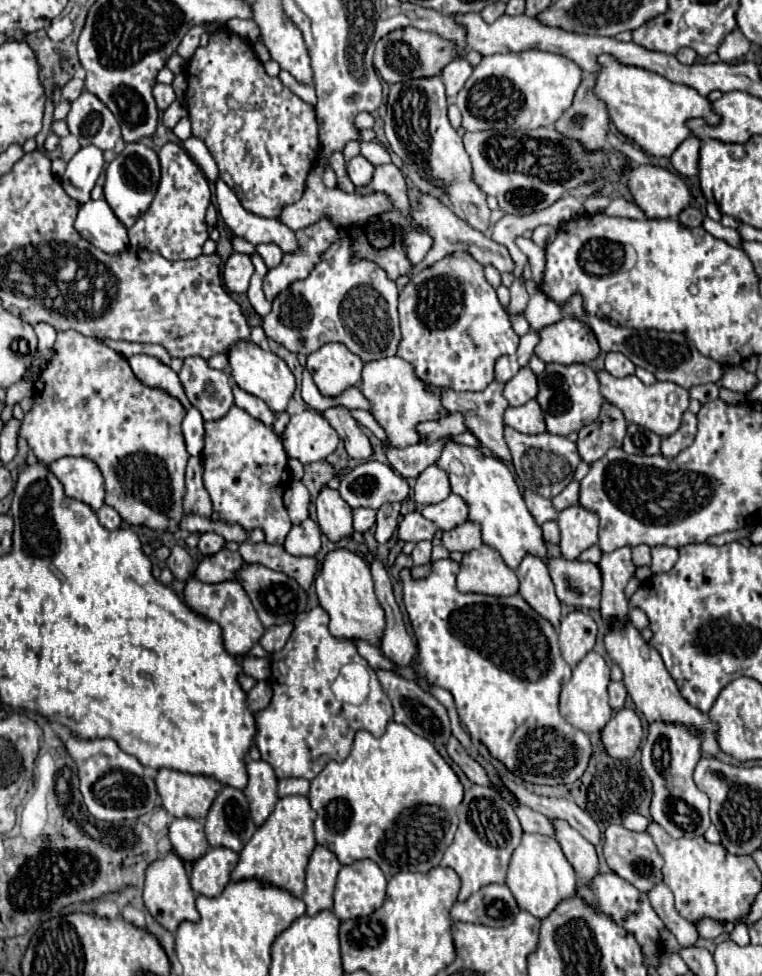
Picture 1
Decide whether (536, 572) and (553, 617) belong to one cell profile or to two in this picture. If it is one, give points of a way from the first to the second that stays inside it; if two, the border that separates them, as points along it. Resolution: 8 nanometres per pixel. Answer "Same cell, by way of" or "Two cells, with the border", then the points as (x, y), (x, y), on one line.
Same cell, by way of (545, 595)

